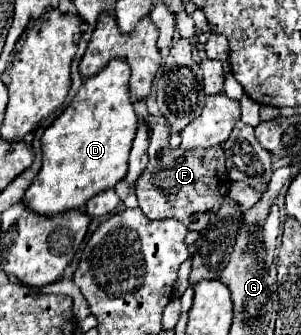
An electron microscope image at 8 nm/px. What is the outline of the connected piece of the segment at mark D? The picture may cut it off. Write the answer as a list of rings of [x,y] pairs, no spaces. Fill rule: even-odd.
[[[114,58],[110,60],[102,72],[94,74],[94,78],[86,78],[82,88],[78,90],[78,94],[74,96],[74,100],[70,102],[70,106],[52,122],[50,128],[46,128],[44,136],[42,136],[42,170],[38,172],[36,180],[32,182],[32,186],[26,190],[22,202],[42,214],[42,216],[56,216],[60,212],[68,212],[68,210],[76,210],[76,208],[84,208],[86,202],[108,190],[114,188],[116,182],[120,182],[126,176],[128,170],[128,154],[130,154],[130,146],[136,134],[136,112],[132,108],[130,102],[130,90],[128,90],[128,80],[130,80],[130,66],[126,66],[126,62],[122,62],[122,58]]]

